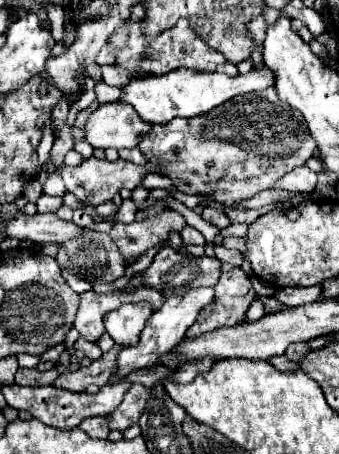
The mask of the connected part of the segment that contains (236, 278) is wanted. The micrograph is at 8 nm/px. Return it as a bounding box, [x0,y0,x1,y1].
[186,263,256,337]

